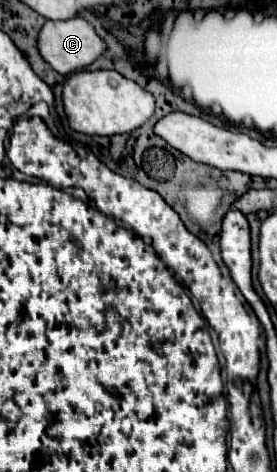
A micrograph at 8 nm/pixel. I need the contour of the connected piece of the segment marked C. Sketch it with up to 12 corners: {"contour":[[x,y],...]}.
{"contour":[[81,17],[47,21],[37,49],[59,75],[93,63],[105,43]]}

